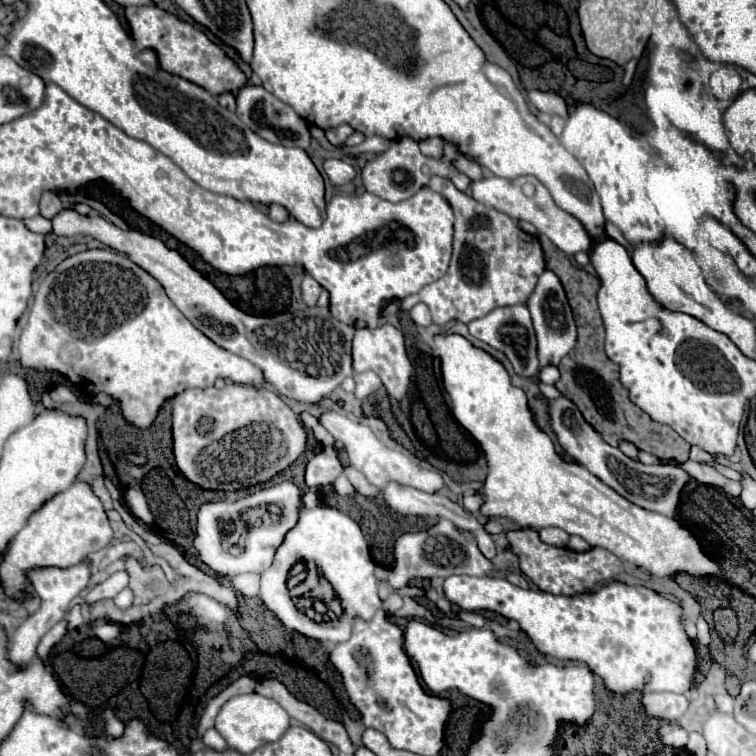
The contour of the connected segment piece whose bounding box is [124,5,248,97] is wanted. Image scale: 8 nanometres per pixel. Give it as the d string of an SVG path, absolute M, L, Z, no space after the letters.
M156 5L126 7L124 15L126 15L126 21L130 25L136 47L156 49L158 63L164 71L204 87L214 97L222 95L222 93L238 91L246 85L248 79L246 79L244 71L230 59L230 55L222 47L212 43L208 39L208 35L202 29L198 29L196 25L192 25L190 21L182 21L180 17L160 9Z

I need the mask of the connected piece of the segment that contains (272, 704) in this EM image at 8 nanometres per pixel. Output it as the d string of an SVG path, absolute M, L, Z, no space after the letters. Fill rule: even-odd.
M258 693L236 695L234 699L228 699L216 715L218 733L226 739L228 747L232 747L240 753L252 753L254 749L262 747L264 743L278 741L288 727L290 727L288 713L274 699L262 697Z

